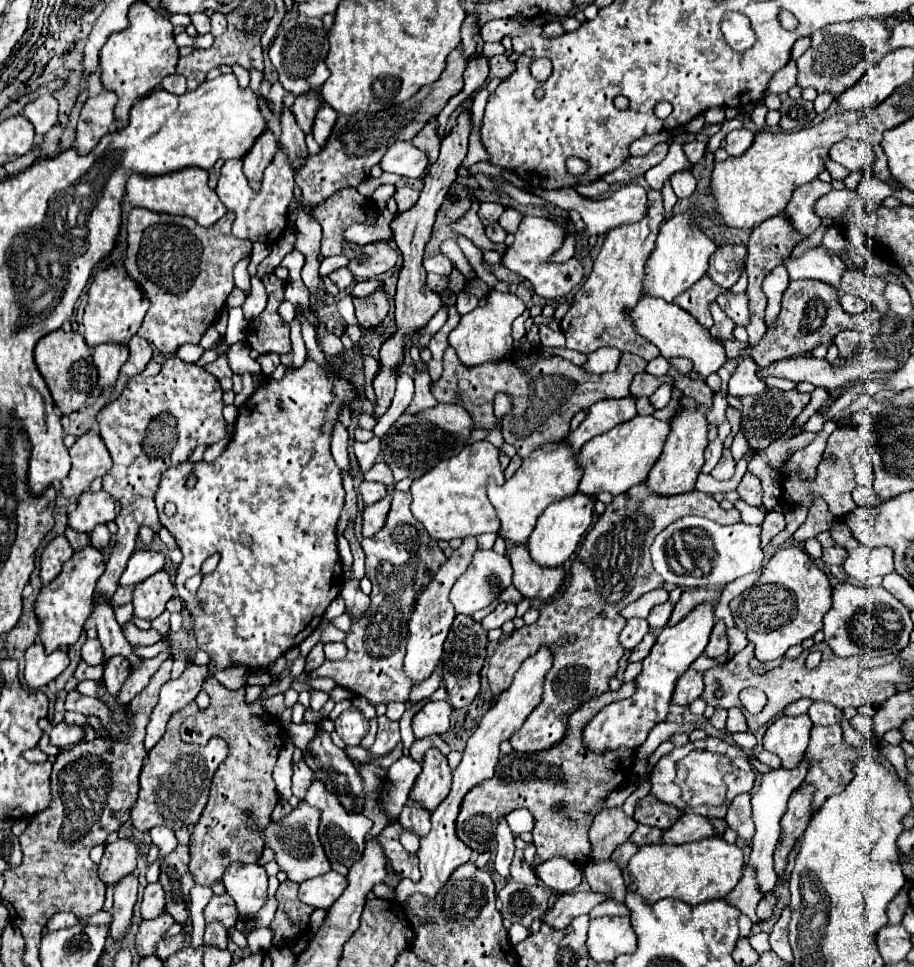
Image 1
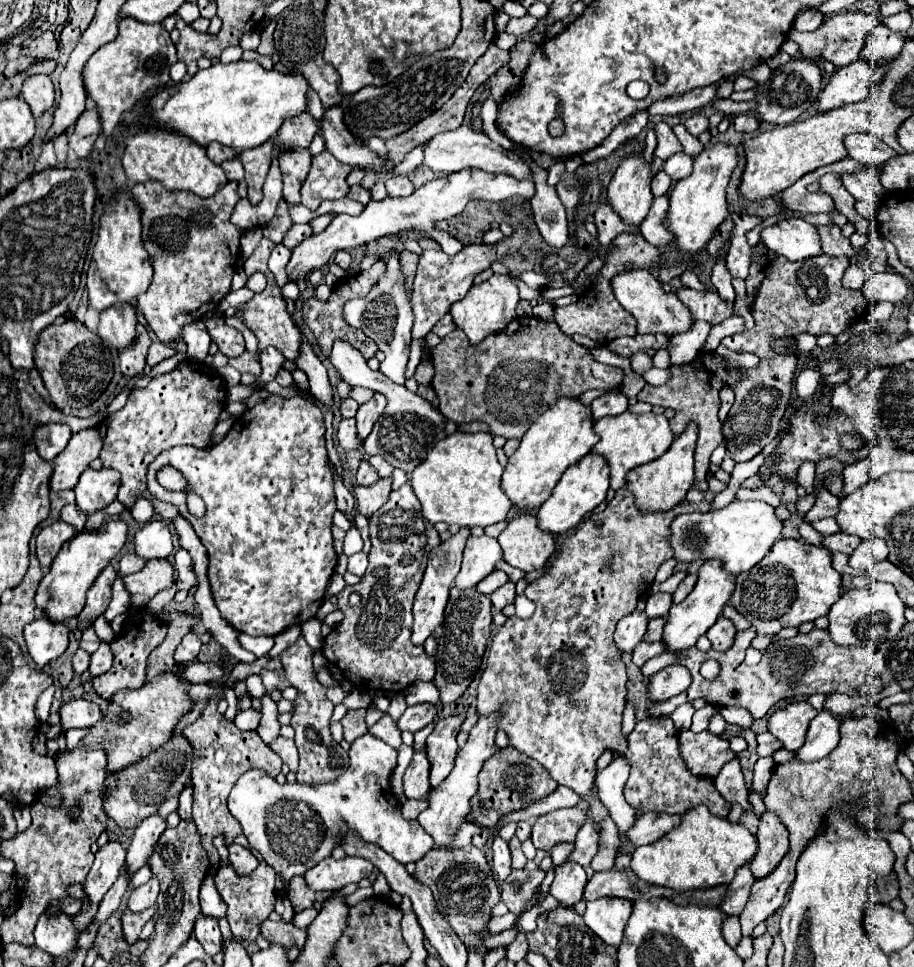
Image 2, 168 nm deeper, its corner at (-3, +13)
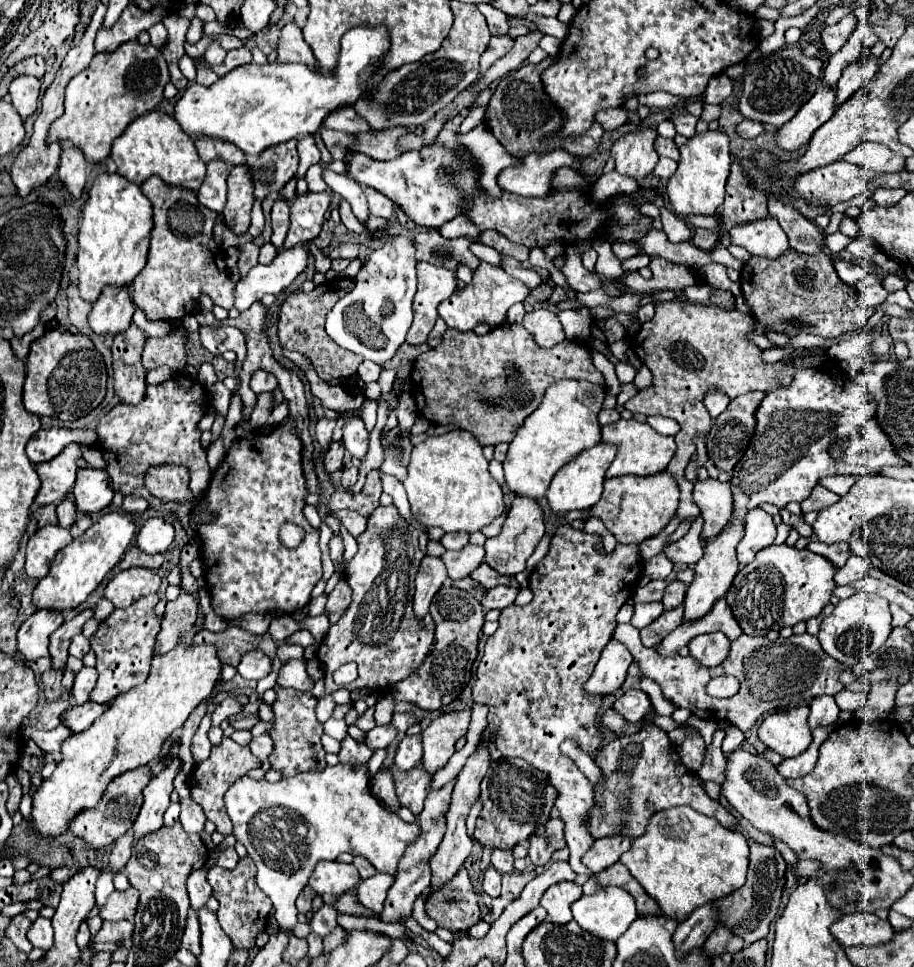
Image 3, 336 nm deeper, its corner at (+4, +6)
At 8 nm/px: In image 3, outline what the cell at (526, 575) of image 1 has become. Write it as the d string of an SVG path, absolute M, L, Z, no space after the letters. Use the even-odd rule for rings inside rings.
M515 497L511 511L507 513L507 519L503 523L501 533L497 537L485 541L485 551L487 551L485 561L501 575L517 575L517 573L525 571L525 563L531 557L531 553L535 551L535 547L537 547L537 543L541 541L543 535L545 535L543 511L537 505L537 501Z

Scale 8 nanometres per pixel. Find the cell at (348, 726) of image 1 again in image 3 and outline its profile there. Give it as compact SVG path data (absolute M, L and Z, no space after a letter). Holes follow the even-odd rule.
M347 735L341 741L341 751L339 751L339 761L341 763L367 763L367 759L373 755L373 751L369 747L365 747L363 743L357 743L351 735Z

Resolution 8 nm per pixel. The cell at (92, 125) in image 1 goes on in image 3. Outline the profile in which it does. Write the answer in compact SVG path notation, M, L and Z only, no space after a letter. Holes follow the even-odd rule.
M67 147L61 153L59 163L59 179L67 187L67 191L79 197L87 183L87 159L81 155L79 147Z

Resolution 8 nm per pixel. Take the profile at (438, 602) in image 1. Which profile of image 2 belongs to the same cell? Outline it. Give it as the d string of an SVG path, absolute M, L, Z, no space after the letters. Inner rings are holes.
M460 528L458 534L450 536L446 542L442 542L440 546L436 546L430 556L428 556L428 566L422 578L422 584L418 588L416 600L414 600L414 632L412 632L412 642L414 644L424 644L424 640L434 632L436 626L442 624L444 620L444 608L448 602L448 590L456 578L456 574L460 572L460 564L462 564L462 550L466 544L466 538L470 536L468 528Z

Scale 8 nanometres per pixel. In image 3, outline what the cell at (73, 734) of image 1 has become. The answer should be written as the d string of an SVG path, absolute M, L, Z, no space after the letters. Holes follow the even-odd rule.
M87 701L83 705L73 705L61 713L61 723L71 731L71 733L81 733L87 731L93 721L105 711L105 705L97 705L93 701Z

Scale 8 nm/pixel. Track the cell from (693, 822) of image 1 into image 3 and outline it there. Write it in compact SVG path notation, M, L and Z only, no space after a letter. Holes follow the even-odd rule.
M611 835L611 837L603 837L597 839L591 847L591 851L587 851L583 855L583 863L593 871L599 873L603 869L607 869L609 865L617 863L619 857L629 851L629 847L633 845L633 837L627 835Z

